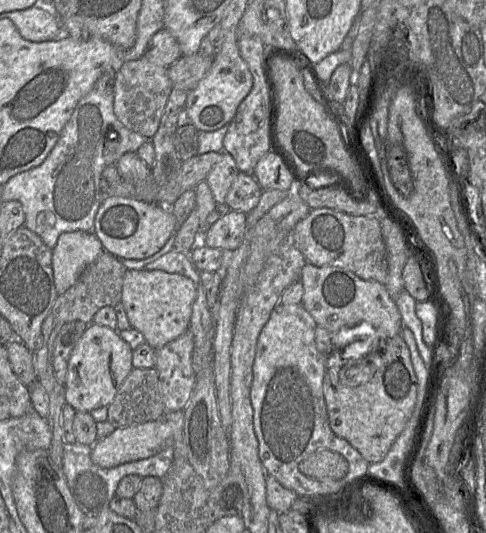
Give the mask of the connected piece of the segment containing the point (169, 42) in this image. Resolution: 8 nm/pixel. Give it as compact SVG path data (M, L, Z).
M163 27L152 36L143 56L153 64L169 67L182 56L182 51L174 35Z

